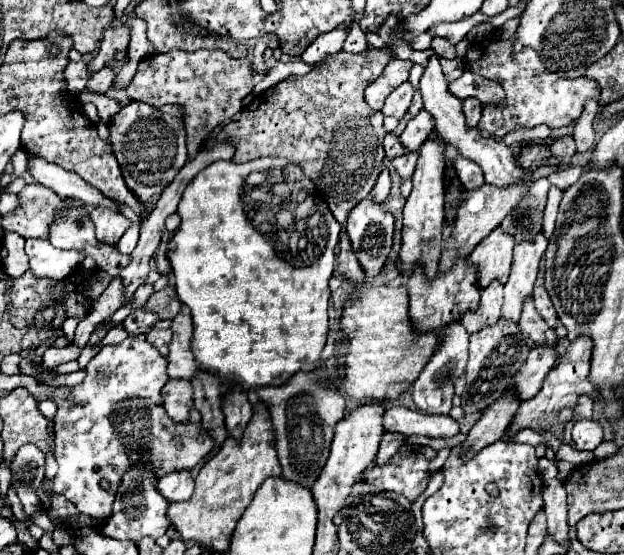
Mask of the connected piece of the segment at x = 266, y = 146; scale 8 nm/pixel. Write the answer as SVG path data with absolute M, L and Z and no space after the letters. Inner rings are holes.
M390 46L348 54L342 60L338 54L306 76L290 76L270 88L256 110L242 110L238 120L226 124L216 138L206 142L206 148L218 142L232 144L232 162L236 164L264 156L280 156L300 164L302 172L316 184L322 200L330 202L334 218L346 224L350 210L370 194L382 170L384 114L366 104L364 88L382 74L392 56Z

